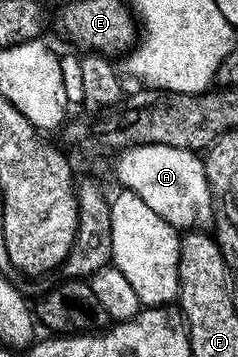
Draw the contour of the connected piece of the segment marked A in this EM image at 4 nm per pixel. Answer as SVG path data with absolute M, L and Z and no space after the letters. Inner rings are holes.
M140 144L127 147L117 157L114 171L122 182L121 186L140 197L171 226L206 229L213 224L214 195L206 180L206 165L201 154L169 145Z

